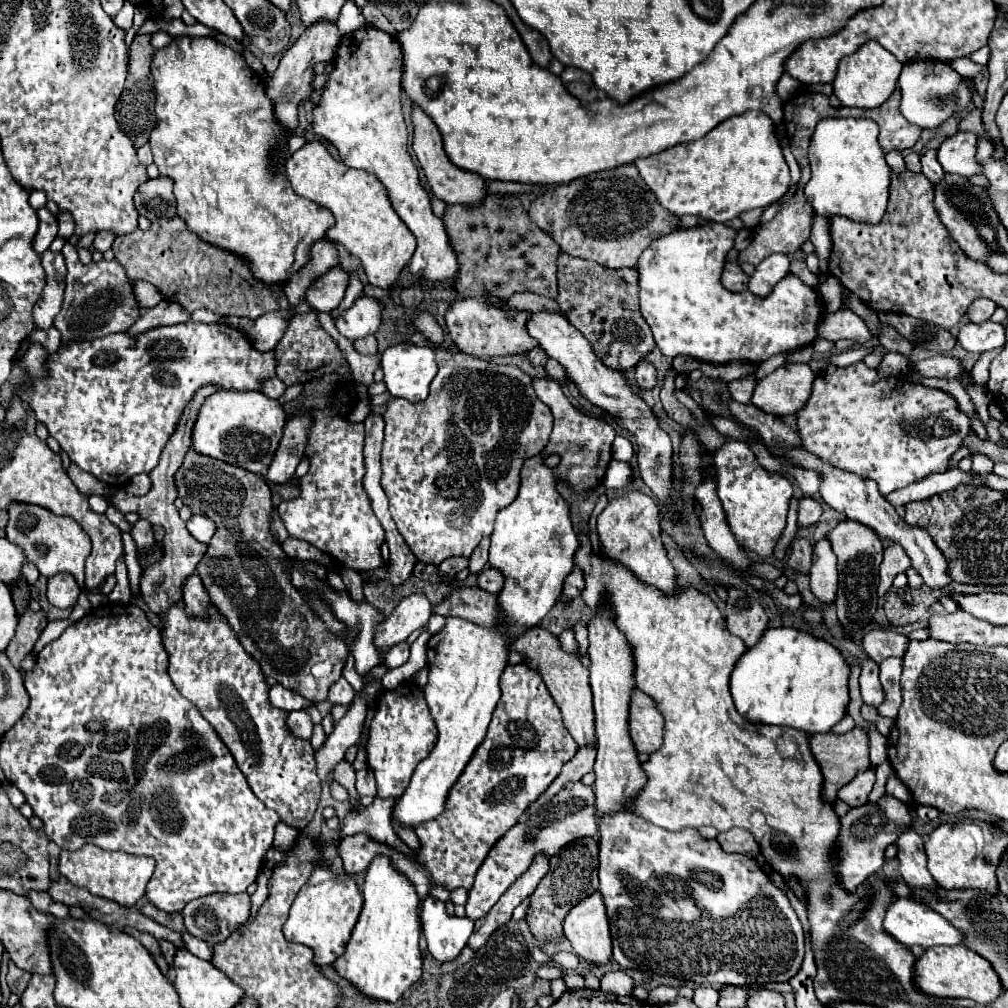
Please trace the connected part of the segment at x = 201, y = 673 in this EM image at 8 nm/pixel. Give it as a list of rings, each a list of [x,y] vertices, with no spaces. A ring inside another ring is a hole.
[[[182,605],[170,607],[166,617],[162,615],[162,639],[164,647],[170,657],[168,673],[176,685],[176,689],[192,701],[202,717],[216,729],[224,745],[230,749],[238,769],[244,773],[252,793],[272,811],[280,813],[280,821],[294,829],[304,829],[310,819],[314,817],[318,799],[320,799],[320,779],[316,775],[316,763],[314,763],[314,749],[310,741],[294,737],[286,727],[288,713],[270,707],[266,699],[268,685],[264,683],[264,675],[260,671],[260,665],[244,653],[236,633],[230,629],[226,619],[222,619],[216,611],[210,613],[210,621],[190,621],[182,609]]]

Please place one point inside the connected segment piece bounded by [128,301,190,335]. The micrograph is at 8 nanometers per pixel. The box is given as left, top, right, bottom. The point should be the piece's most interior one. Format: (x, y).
(165, 313)

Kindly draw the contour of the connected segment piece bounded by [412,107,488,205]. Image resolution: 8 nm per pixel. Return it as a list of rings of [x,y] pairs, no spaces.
[[[414,107],[414,113],[412,113],[412,123],[414,123],[414,153],[426,173],[426,179],[432,187],[432,193],[434,197],[442,199],[446,205],[478,205],[478,201],[482,197],[486,197],[488,193],[488,181],[482,179],[478,173],[472,173],[472,171],[462,171],[460,167],[456,167],[444,147],[442,147],[442,137],[440,137],[440,131],[436,129],[434,121],[418,107]]]

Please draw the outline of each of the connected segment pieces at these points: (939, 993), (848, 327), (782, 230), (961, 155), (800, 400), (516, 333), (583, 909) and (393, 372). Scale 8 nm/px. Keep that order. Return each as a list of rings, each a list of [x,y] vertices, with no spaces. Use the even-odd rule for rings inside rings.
[[[958,945],[958,947],[930,947],[926,953],[916,961],[916,975],[914,981],[918,981],[918,987],[924,993],[936,995],[936,997],[968,997],[976,1003],[992,1003],[998,999],[998,995],[1004,991],[1000,977],[992,969],[992,965],[974,953],[972,949]]]
[[[842,307],[836,313],[828,313],[824,321],[818,327],[818,339],[838,341],[838,339],[850,339],[854,345],[864,345],[874,339],[870,333],[866,321],[858,317],[854,311]]]
[[[800,187],[800,189],[794,193],[794,197],[788,199],[788,201],[782,205],[780,213],[778,213],[772,221],[760,225],[760,227],[754,231],[752,243],[750,243],[744,251],[738,253],[738,263],[758,265],[762,259],[766,259],[768,255],[774,255],[774,253],[784,253],[784,255],[796,253],[796,251],[802,247],[802,243],[808,239],[810,225],[812,225],[812,213],[814,213],[814,209],[812,209],[812,205],[804,199],[802,187]]]
[[[956,133],[946,139],[938,149],[938,161],[946,173],[970,177],[980,173],[976,163],[976,135],[974,133]]]
[[[804,363],[780,367],[772,375],[758,381],[752,395],[752,405],[778,417],[796,415],[798,409],[802,409],[802,405],[810,399],[814,379],[814,371]]]
[[[482,297],[478,299],[462,299],[456,301],[450,311],[446,313],[446,327],[450,337],[454,339],[456,347],[474,355],[474,357],[496,357],[496,355],[514,355],[514,353],[526,353],[532,347],[538,345],[528,333],[526,333],[526,319],[528,313],[520,311],[502,311],[496,307],[496,299],[490,303]]]
[[[596,891],[580,901],[564,919],[564,935],[574,953],[592,965],[604,967],[612,959],[610,923],[602,895]]]
[[[398,343],[398,345],[390,345],[384,353],[382,353],[382,361],[380,367],[384,371],[384,383],[390,391],[392,397],[402,397],[408,399],[412,403],[424,401],[428,395],[428,387],[432,383],[432,379],[436,377],[436,357],[434,357],[434,349],[428,345],[412,345],[412,343]]]

